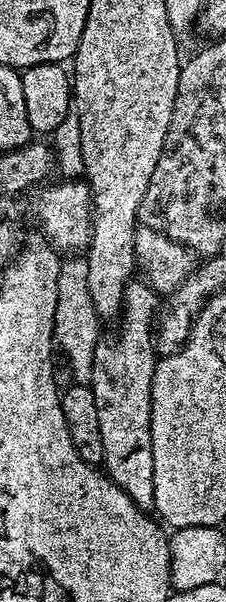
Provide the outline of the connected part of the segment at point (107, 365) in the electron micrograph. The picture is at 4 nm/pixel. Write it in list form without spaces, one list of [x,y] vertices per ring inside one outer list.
[[[132,280],[127,283],[123,297],[123,309],[118,315],[119,331],[112,338],[104,337],[96,344],[93,353],[91,391],[97,400],[97,421],[101,424],[101,448],[103,465],[108,478],[133,500],[138,510],[151,512],[155,509],[153,500],[153,436],[151,435],[151,393],[157,355],[153,337],[153,323],[161,305],[160,295],[156,294],[146,282]]]

